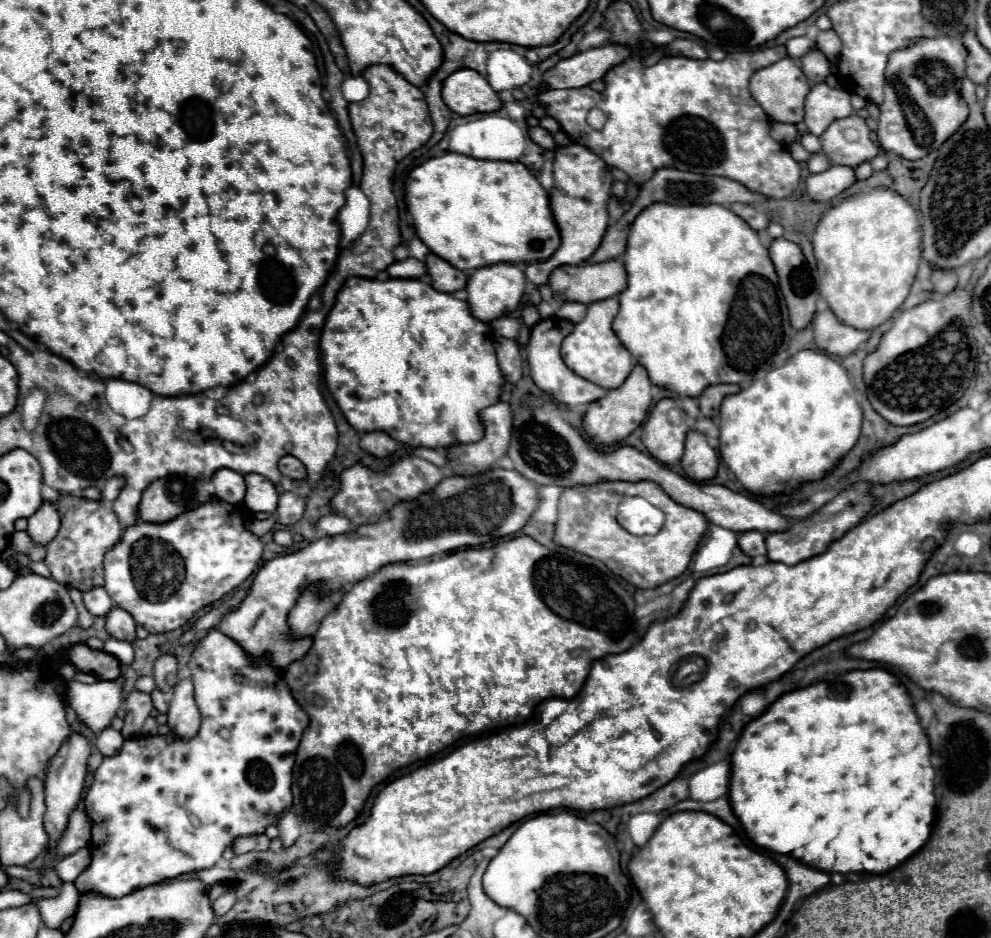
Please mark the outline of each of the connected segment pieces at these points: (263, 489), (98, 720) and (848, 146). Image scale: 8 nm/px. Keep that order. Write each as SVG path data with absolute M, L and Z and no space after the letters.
M246 474L246 498L244 504L250 512L276 512L278 506L278 492L276 486L260 476L260 474Z
M124 676L116 680L98 680L96 684L66 684L66 704L76 710L78 720L92 732L98 734L110 726L118 708L122 706L122 684Z
M858 114L834 120L820 136L820 144L822 152L832 164L844 164L850 168L856 168L880 152L870 138L866 120Z

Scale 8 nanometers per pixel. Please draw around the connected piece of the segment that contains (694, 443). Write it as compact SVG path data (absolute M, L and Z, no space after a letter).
M690 430L686 434L686 450L682 456L682 468L688 478L702 482L716 476L718 468L718 456L714 448L706 442L706 436L702 432Z

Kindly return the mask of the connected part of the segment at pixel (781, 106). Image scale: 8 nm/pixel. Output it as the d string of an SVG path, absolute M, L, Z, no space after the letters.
M782 58L766 68L756 70L756 74L750 78L750 92L772 120L798 124L804 118L804 100L810 92L810 86L802 68L792 58Z

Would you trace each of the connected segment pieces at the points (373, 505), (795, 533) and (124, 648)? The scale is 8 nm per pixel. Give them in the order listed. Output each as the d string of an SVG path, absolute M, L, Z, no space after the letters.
M404 456L398 462L392 462L384 472L374 472L372 468L356 462L354 466L342 470L340 474L340 490L332 496L330 506L336 514L346 516L352 526L364 526L368 522L378 522L380 514L392 510L396 502L416 500L420 494L432 492L432 486L444 478L442 470L432 462L418 456Z
M856 482L850 488L844 488L842 492L836 494L834 500L830 500L826 506L822 506L818 512L814 512L806 520L794 522L784 532L768 534L766 536L768 560L784 562L784 564L798 564L798 562L804 562L804 560L808 560L812 556L824 554L824 550L828 550L828 544L842 538L852 526L862 522L872 506L874 506L874 498L870 496L870 484Z
M108 638L104 642L104 652L116 656L120 666L130 666L132 660L134 660L134 648L132 648L130 642L124 642L124 640Z

